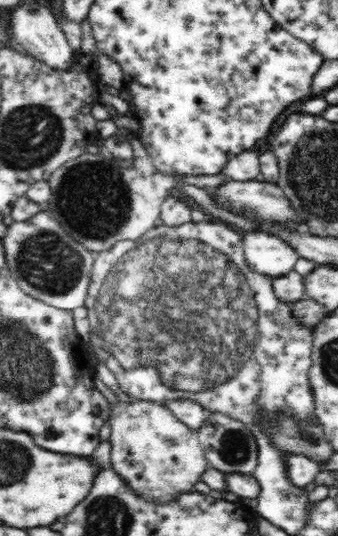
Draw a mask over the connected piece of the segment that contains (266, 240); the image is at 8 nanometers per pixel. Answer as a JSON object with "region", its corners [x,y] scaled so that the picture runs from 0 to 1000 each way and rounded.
{"region":[[[769,427],[722,437],[719,468],[746,504],[793,511],[805,521],[864,504],[885,483],[846,450]]]}

